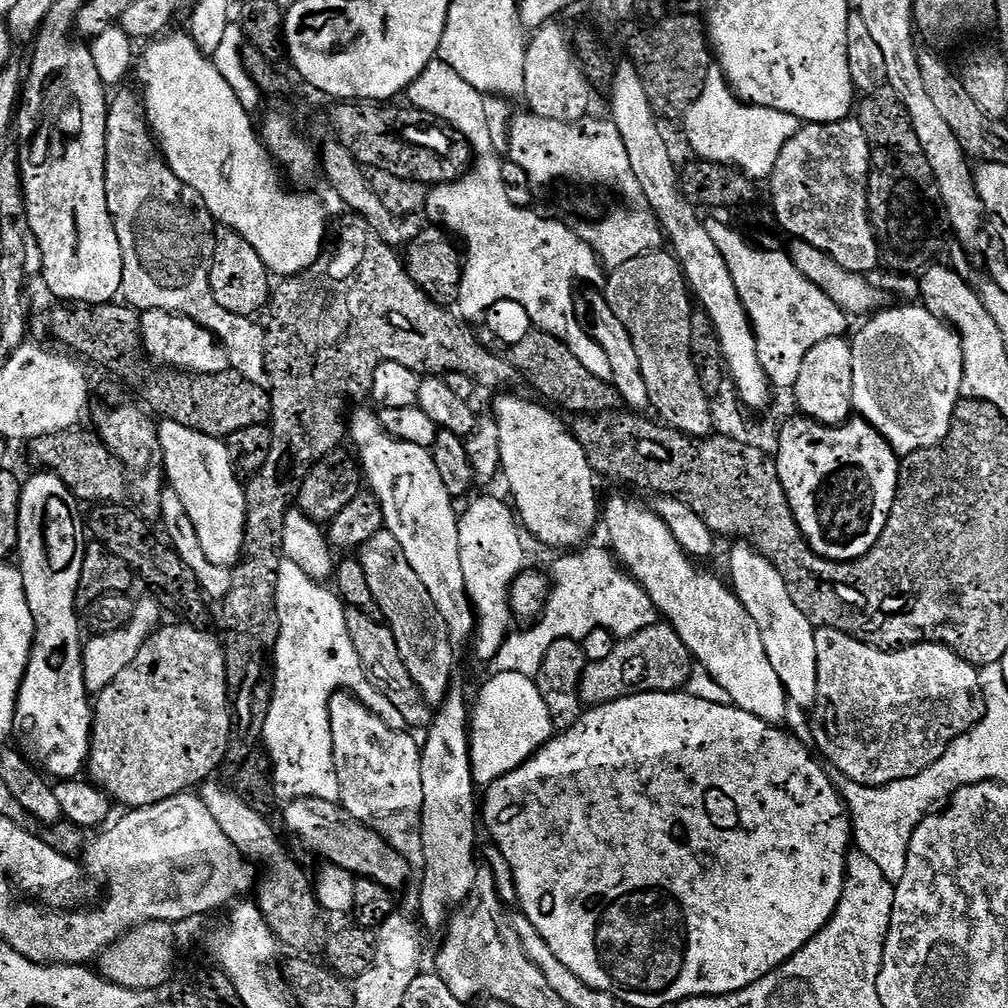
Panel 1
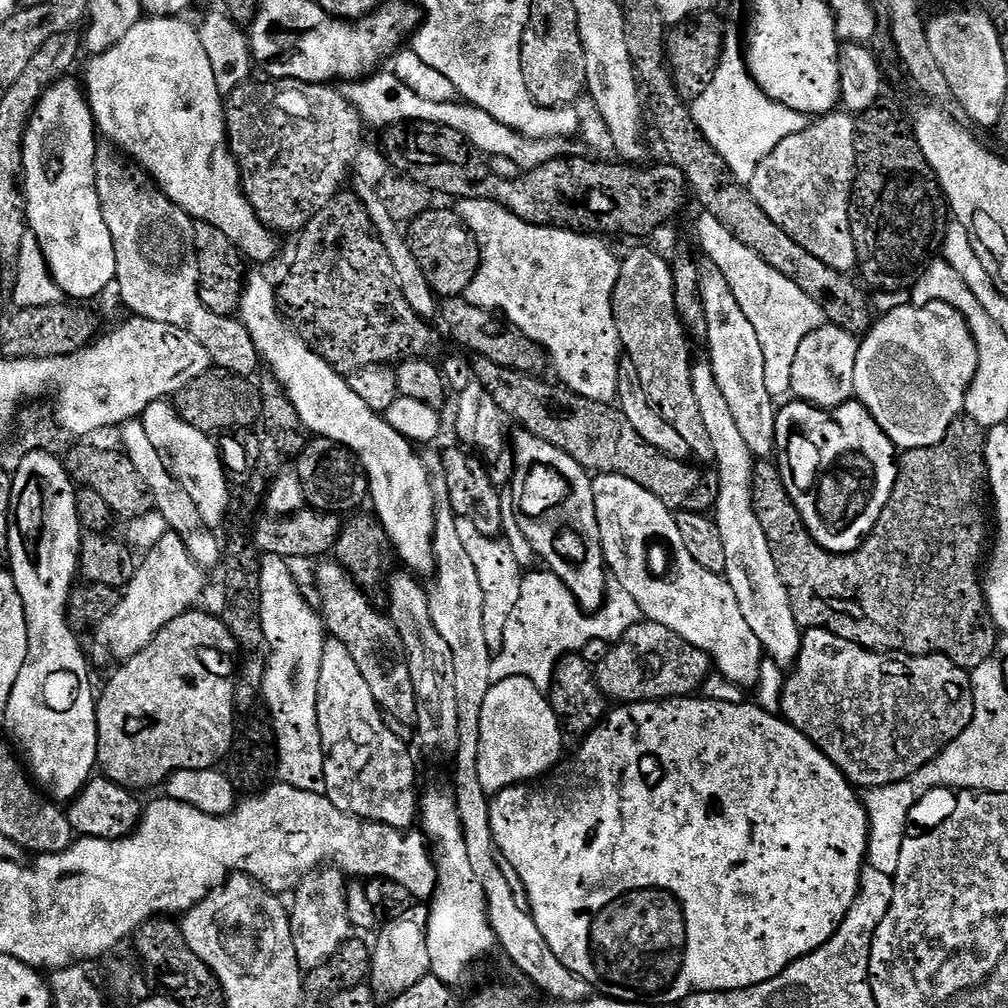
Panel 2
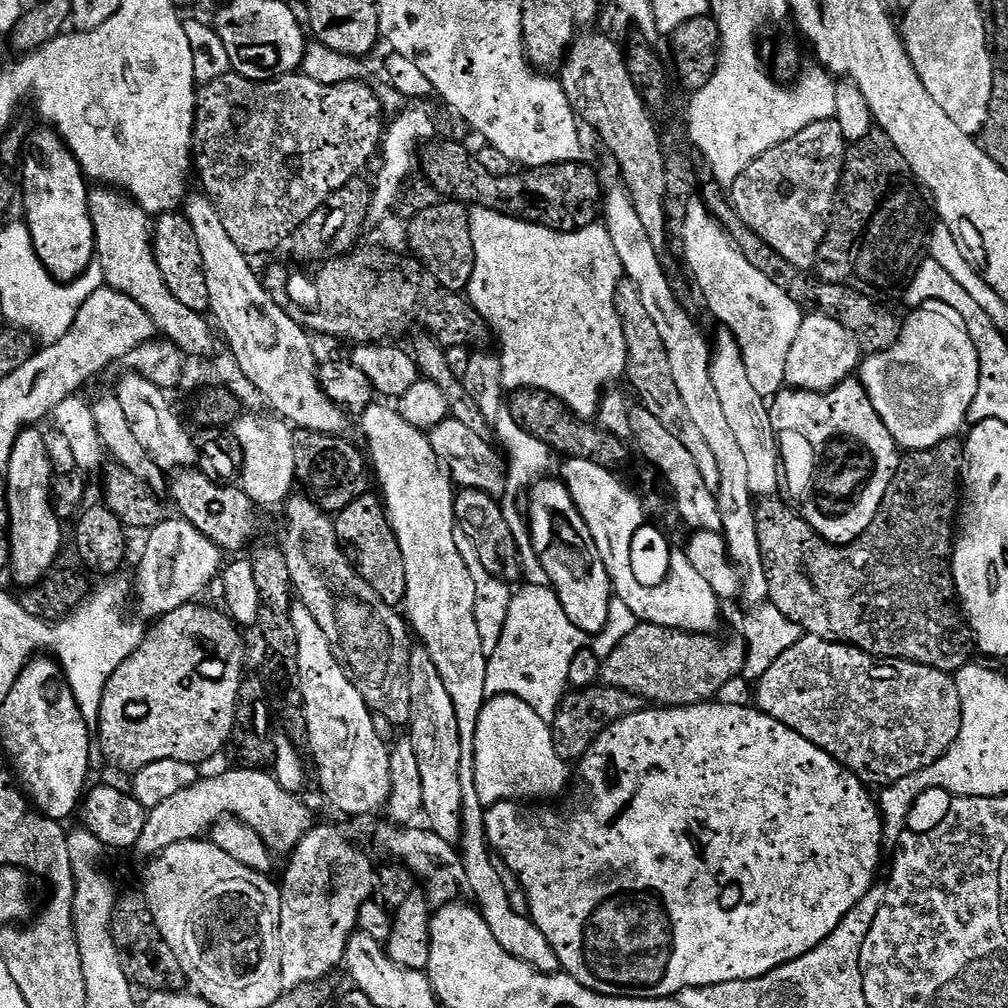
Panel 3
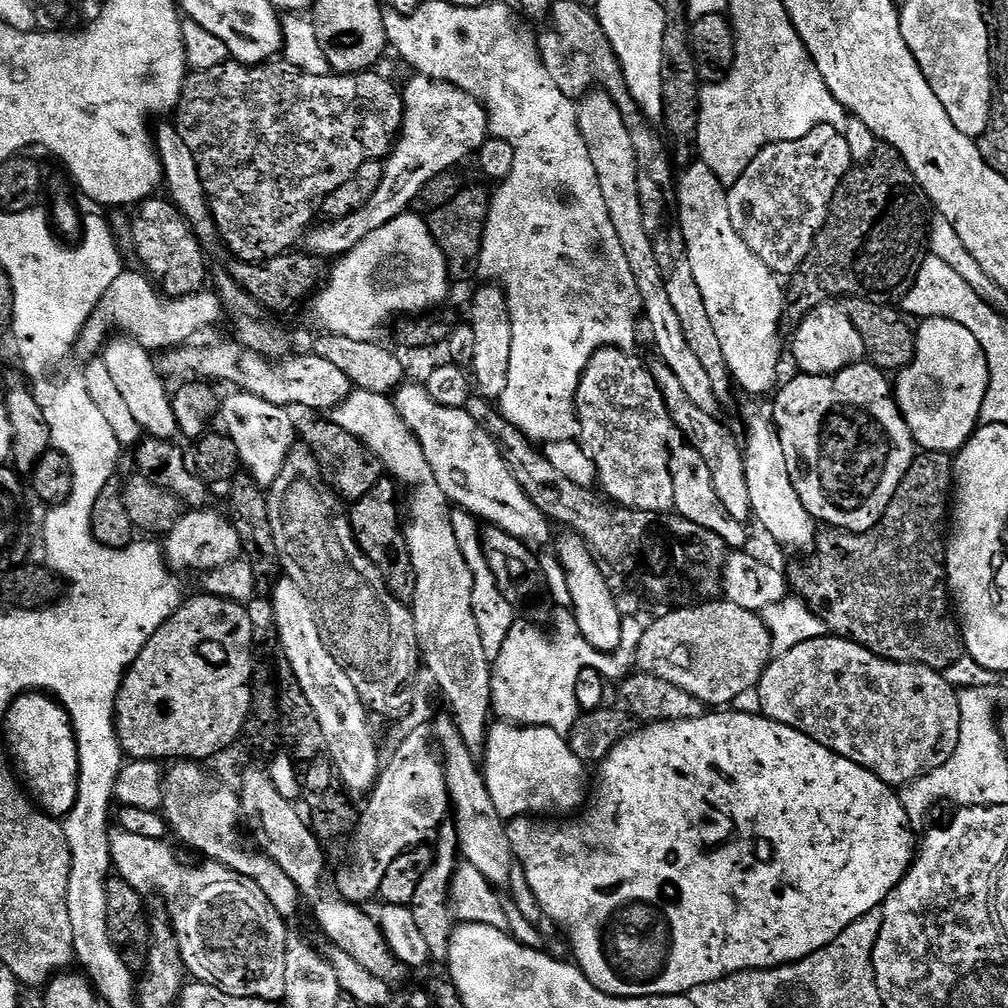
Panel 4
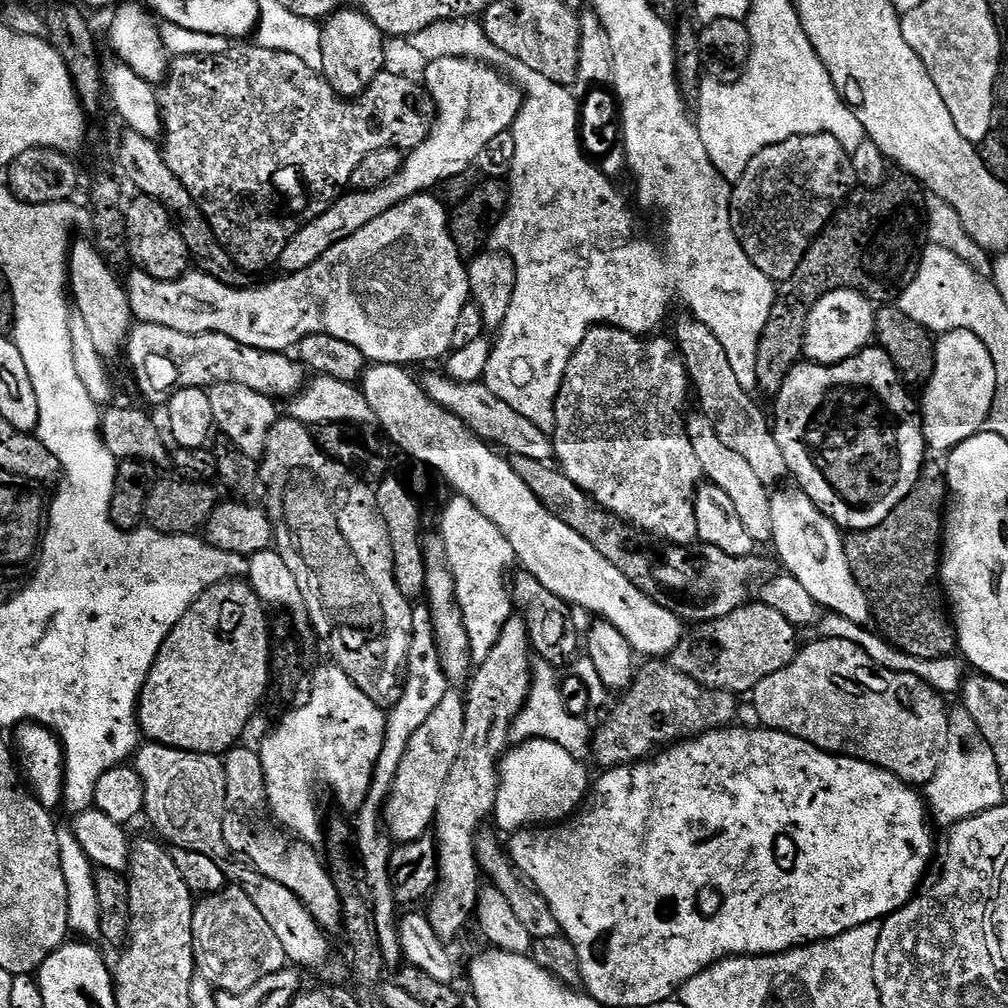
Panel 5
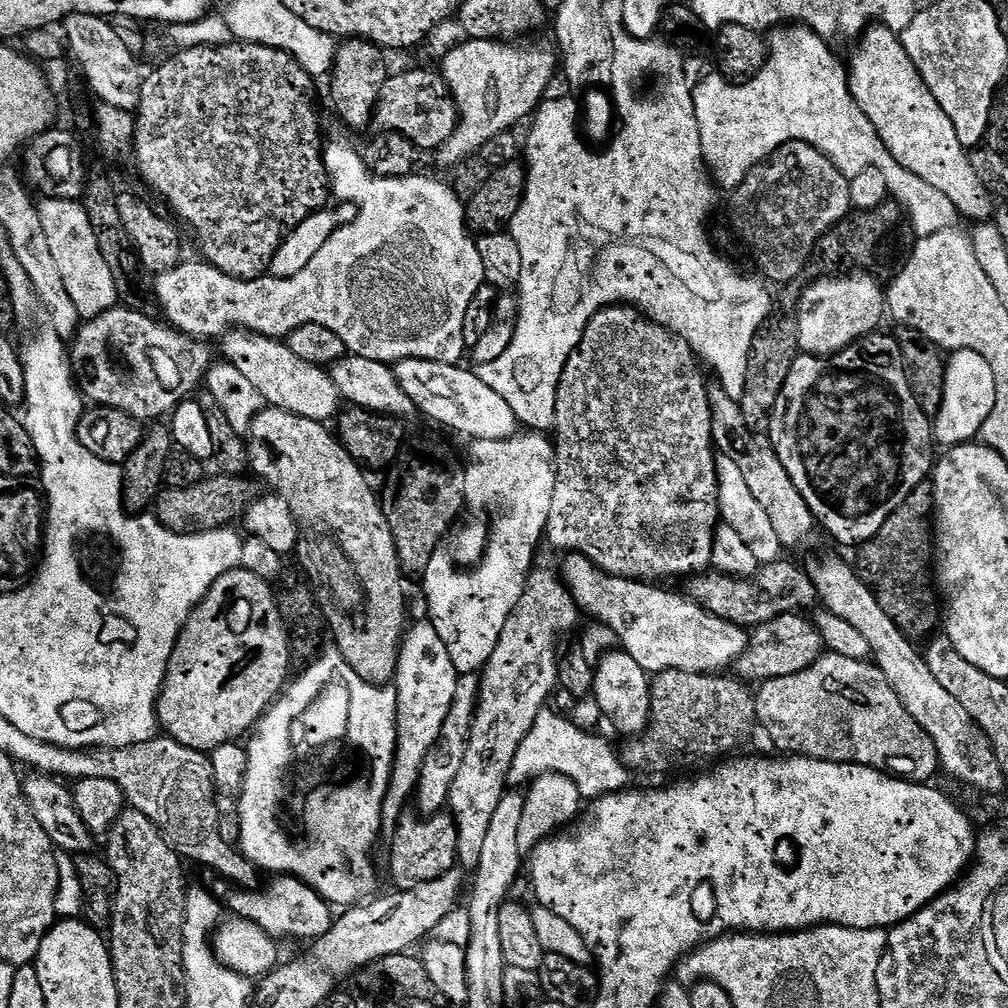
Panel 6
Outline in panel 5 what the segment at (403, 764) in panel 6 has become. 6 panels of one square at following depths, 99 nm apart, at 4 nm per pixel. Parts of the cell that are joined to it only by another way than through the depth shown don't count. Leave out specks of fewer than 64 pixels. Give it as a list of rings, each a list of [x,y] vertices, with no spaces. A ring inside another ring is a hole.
[[[426,604],[415,605],[412,610],[410,650],[407,652],[407,666],[401,695],[399,702],[387,713],[383,748],[379,754],[378,762],[375,764],[371,790],[368,792],[363,806],[357,809],[358,820],[354,822],[356,852],[357,855],[359,852],[362,858],[362,864],[360,860],[362,878],[368,893],[371,894],[372,922],[376,926],[384,963],[392,970],[401,967],[404,956],[402,946],[399,944],[399,930],[397,928],[398,903],[393,896],[390,880],[394,844],[391,836],[386,833],[383,811],[387,805],[388,796],[392,792],[394,778],[397,777],[398,767],[401,765],[402,755],[406,752],[406,746],[409,745],[415,731],[426,722],[427,718],[430,718],[431,711],[442,702],[448,691],[450,691],[450,681],[441,668],[432,612]]]

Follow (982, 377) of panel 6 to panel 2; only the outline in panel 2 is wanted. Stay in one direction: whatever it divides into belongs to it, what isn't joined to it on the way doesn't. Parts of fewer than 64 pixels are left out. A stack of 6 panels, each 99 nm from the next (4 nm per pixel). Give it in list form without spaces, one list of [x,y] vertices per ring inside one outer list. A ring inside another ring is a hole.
[[[930,302],[925,308],[896,308],[877,319],[859,341],[858,358],[854,362],[854,396],[870,410],[874,422],[896,445],[897,449],[934,446],[946,438],[952,425],[961,419],[964,399],[978,370],[978,350],[968,329],[968,323],[942,302]]]

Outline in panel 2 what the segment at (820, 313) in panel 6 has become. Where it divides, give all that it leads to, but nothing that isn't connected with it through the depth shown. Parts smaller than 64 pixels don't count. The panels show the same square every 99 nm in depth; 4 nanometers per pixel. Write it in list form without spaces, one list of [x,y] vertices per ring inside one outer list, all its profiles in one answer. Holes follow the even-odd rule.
[[[829,323],[806,334],[806,338],[802,338],[802,346],[798,346],[798,354],[794,354],[791,395],[818,408],[836,408],[853,399],[854,362],[859,349],[857,337],[853,333]]]

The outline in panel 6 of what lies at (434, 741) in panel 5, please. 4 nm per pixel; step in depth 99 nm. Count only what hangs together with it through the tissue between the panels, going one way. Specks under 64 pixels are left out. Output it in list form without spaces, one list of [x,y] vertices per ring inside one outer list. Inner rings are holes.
[[[464,674],[459,677],[453,704],[446,714],[441,728],[440,739],[429,750],[428,756],[422,762],[419,784],[415,788],[414,804],[416,802],[419,815],[429,818],[445,811],[450,794],[450,786],[458,774],[458,766],[462,766],[462,754],[466,754],[468,735],[472,729],[472,716],[476,713],[476,701],[480,694],[480,678],[476,674]]]

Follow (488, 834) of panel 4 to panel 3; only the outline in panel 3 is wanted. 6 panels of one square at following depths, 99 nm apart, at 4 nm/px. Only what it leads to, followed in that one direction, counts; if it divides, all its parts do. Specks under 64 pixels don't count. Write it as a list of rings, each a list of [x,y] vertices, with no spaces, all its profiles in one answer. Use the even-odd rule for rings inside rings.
[[[439,682],[433,683],[434,686],[432,689],[429,690],[428,696],[428,708],[424,708],[424,706],[419,707],[417,709],[417,712],[413,715],[413,720],[410,725],[410,731],[412,731],[412,738],[414,740],[414,744],[416,746],[416,750],[418,753],[420,753],[420,758],[422,760],[422,774],[421,777],[423,780],[421,781],[421,789],[423,790],[423,800],[427,808],[426,812],[426,818],[428,816],[430,822],[428,822],[430,830],[436,834],[440,838],[442,838],[444,841],[448,843],[455,843],[462,834],[463,831],[463,811],[464,811],[464,791],[462,790],[462,781],[463,781],[463,773],[466,769],[466,764],[464,762],[464,759],[462,757],[462,749],[464,747],[464,735],[463,735],[463,727],[462,722],[458,722],[458,714],[454,710],[454,698],[450,698],[450,690],[446,690],[446,686],[444,684],[441,684]]]

